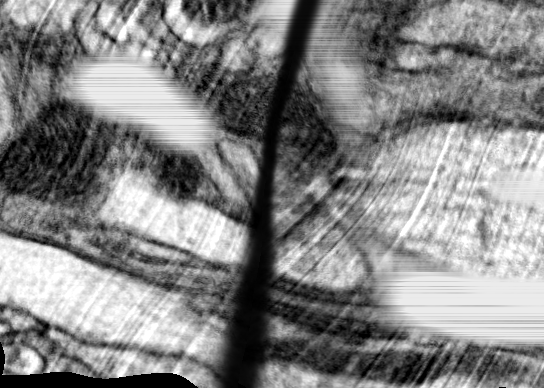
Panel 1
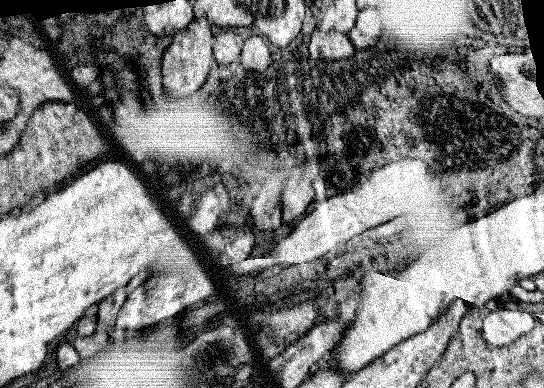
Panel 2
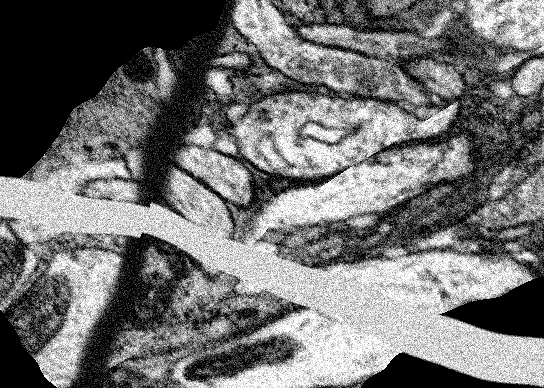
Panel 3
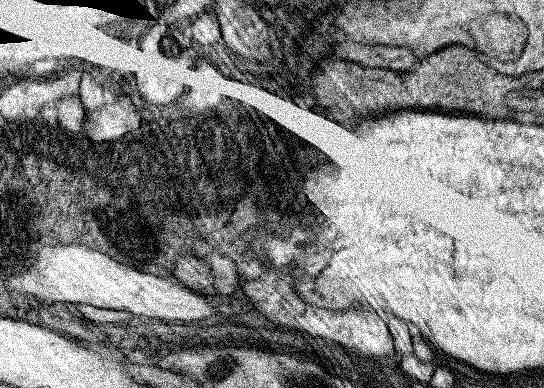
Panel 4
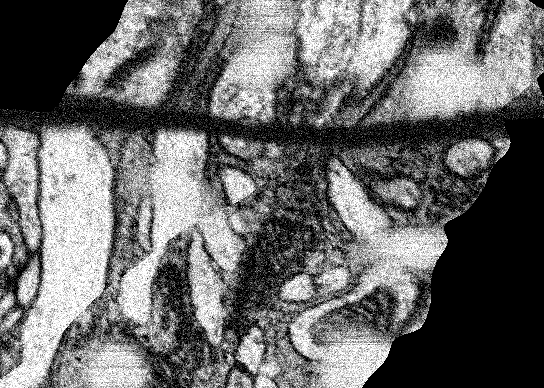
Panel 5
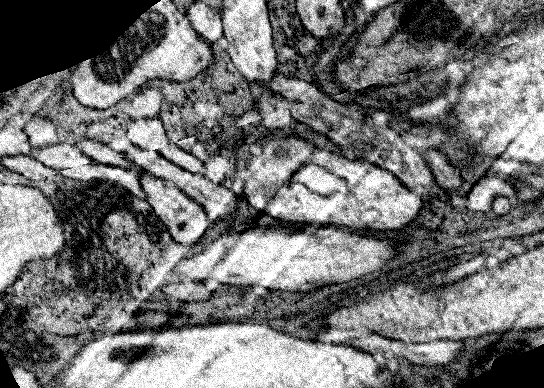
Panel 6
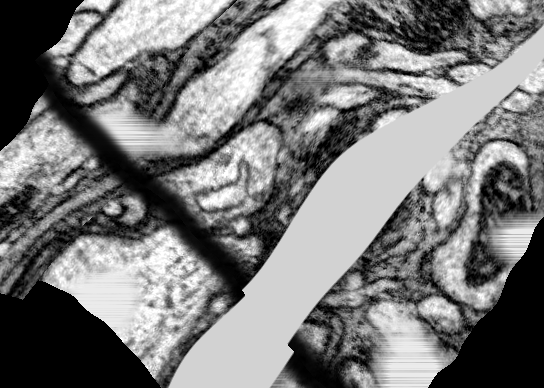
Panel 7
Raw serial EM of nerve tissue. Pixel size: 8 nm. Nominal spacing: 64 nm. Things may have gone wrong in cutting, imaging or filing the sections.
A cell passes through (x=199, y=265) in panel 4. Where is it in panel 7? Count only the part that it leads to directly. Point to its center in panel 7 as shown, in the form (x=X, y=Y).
(x=398, y=58)

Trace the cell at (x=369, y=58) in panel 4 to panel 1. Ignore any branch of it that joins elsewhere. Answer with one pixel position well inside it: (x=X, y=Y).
(x=414, y=58)

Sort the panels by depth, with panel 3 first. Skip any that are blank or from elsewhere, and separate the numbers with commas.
3, 6, 7, 5, 1, 2, 4

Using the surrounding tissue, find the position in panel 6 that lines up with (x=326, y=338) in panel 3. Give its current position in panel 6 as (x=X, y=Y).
(x=246, y=358)

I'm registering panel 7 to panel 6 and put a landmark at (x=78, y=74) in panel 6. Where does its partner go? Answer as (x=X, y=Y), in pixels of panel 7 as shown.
(x=520, y=161)

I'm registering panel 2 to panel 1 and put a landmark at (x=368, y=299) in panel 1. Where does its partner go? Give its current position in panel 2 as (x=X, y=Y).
(x=118, y=337)

